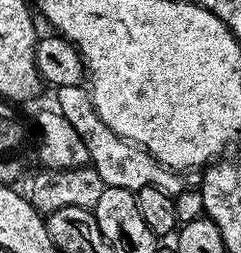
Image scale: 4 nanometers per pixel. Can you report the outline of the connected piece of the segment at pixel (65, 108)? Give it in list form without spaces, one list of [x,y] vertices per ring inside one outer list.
[[[83,85],[66,86],[55,91],[57,111],[64,117],[70,126],[78,132],[88,150],[89,165],[98,172],[105,187],[130,189],[136,191],[147,185],[154,185],[175,196],[187,188],[187,181],[182,181],[181,173],[172,171],[157,162],[150,153],[137,145],[123,141],[97,116],[93,110],[91,93]]]

